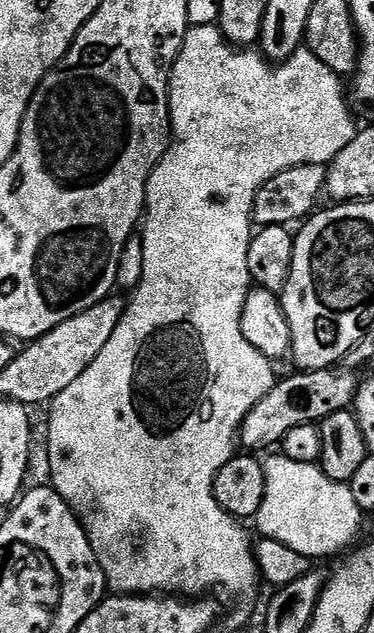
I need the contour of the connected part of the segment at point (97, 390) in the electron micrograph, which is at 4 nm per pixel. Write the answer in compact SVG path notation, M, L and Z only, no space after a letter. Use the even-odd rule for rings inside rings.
M197 24L187 29L185 42L181 46L179 57L175 59L175 65L171 71L171 146L161 158L159 165L153 170L153 174L147 183L147 206L145 219L141 224L143 249L145 250L145 274L141 278L139 287L134 289L132 296L135 297L129 300L129 303L124 307L121 322L117 322L117 330L113 330L113 335L109 338L109 342L105 342L101 354L97 354L97 358L93 358L93 366L89 366L89 370L85 370L85 374L81 374L81 378L77 378L77 382L73 382L73 386L69 386L66 390L61 390L61 394L57 394L57 398L52 400L49 405L51 413L47 416L47 460L51 463L50 487L55 488L57 494L61 494L61 498L65 498L65 502L70 504L81 517L87 529L87 537L91 539L93 550L99 556L103 573L107 575L107 587L112 593L178 594L183 598L195 598L200 594L210 593L207 592L210 588L224 588L225 591L232 592L235 596L251 596L255 592L255 587L261 584L259 564L255 561L253 540L247 537L247 532L243 529L246 527L240 521L225 510L221 510L221 506L213 494L213 482L217 478L217 470L221 470L221 466L225 466L225 462L229 462L232 456L236 455L237 437L243 419L249 414L249 410L253 410L253 406L257 406L257 402L261 402L261 398L265 398L265 394L269 394L269 390L277 382L277 375L275 376L274 370L271 369L274 368L272 361L263 356L261 350L249 346L249 341L246 340L245 334L241 334L241 310L245 306L245 298L253 287L253 281L249 274L249 246L253 235L253 221L251 219L253 198L255 197L255 192L261 190L261 186L265 186L265 182L269 182L269 178L273 178L273 174L281 174L281 170L289 170L298 164L322 164L326 166L330 164L333 158L337 158L337 154L341 154L341 150L345 150L345 146L349 146L349 142L353 142L357 131L357 123L355 124L350 110L347 109L347 100L343 97L343 88L339 84L342 84L340 77L336 76L333 70L329 70L329 66L325 66L325 62L321 62L321 58L317 58L306 50L294 52L284 64L272 66L267 57L258 51L240 50L236 45L230 44L223 37L223 31L214 24Z

